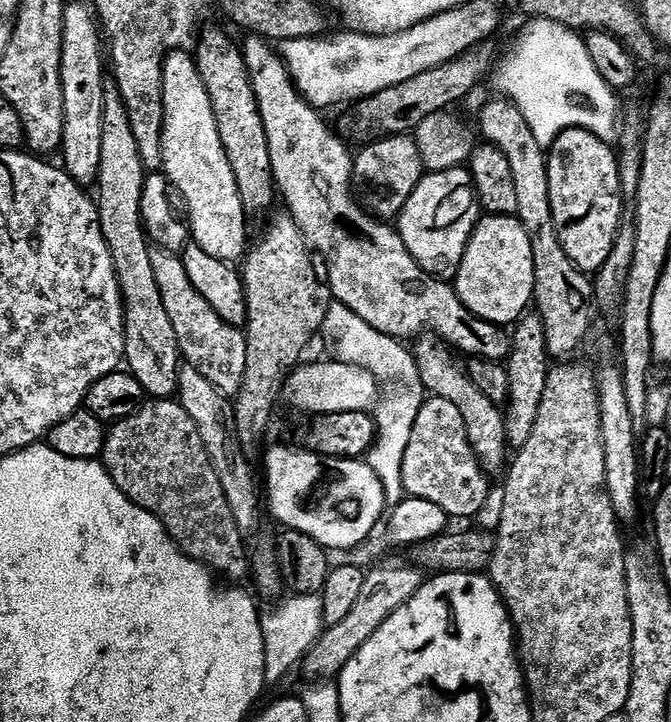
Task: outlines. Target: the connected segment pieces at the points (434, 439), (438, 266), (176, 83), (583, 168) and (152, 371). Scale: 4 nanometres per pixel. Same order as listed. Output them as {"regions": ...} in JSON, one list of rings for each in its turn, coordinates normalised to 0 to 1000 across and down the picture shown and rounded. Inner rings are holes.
{"regions":[[[[668,555],[662,560],[662,593],[615,593],[604,626],[604,640],[611,640],[611,668],[614,668],[614,645],[617,645],[623,657],[620,665],[632,679],[623,691],[647,695],[647,701],[659,701],[659,706],[665,706],[669,717],[709,715],[720,706],[721,697],[727,693],[730,659],[717,647],[708,623],[697,611],[689,568],[674,557]]],[[[683,231],[659,238],[636,240],[624,252],[621,260],[598,287],[593,303],[593,320],[610,349],[624,361],[627,370],[638,378],[660,386],[678,384],[687,363],[692,360],[693,343],[684,341],[638,341],[638,324],[653,338],[656,324],[668,324],[665,316],[697,288],[697,280],[709,280],[708,256],[703,252],[702,237],[696,231]]],[[[258,68],[244,83],[238,143],[244,152],[238,177],[241,233],[277,280],[285,331],[311,355],[341,366],[353,364],[370,349],[370,295],[331,202],[311,127],[282,71]]],[[[844,179],[824,198],[817,217],[820,280],[829,317],[846,356],[872,380],[897,371],[917,339],[933,278],[925,266],[924,224],[914,201],[873,179]]],[[[161,119],[156,125],[156,155],[152,169],[146,287],[149,289],[152,324],[158,330],[167,361],[173,370],[173,384],[179,388],[179,409],[185,413],[185,499],[188,500],[189,514],[210,532],[222,550],[256,551],[265,543],[271,489],[265,468],[259,463],[259,452],[253,452],[253,435],[247,435],[247,424],[241,418],[241,407],[235,402],[235,391],[230,385],[230,368],[225,367],[224,334],[216,323],[212,302],[216,245],[215,220],[209,212],[206,191],[200,188],[200,180],[197,179],[192,145],[173,120]]]]}

